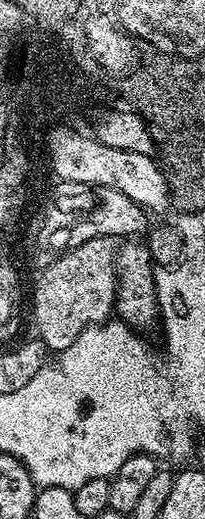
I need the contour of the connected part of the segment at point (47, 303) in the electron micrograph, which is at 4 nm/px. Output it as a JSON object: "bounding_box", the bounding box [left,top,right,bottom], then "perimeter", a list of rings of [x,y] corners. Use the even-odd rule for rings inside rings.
{"bounding_box":[33,237,118,351],"perimeter":[[[111,237],[87,239],[87,243],[79,243],[79,247],[54,256],[50,260],[53,262],[42,271],[33,289],[33,321],[37,324],[36,336],[44,343],[46,350],[60,351],[71,347],[83,331],[114,316],[117,304],[117,247],[118,242]]]}

